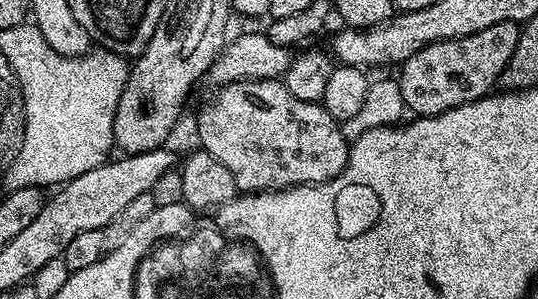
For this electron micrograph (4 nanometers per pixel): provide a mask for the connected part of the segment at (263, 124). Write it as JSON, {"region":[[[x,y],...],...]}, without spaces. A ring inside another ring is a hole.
{"region":[[[278,79],[272,81],[233,81],[221,86],[215,93],[218,94],[198,113],[198,141],[202,144],[199,146],[208,155],[212,155],[212,159],[220,159],[220,163],[224,163],[224,167],[228,167],[228,171],[232,171],[232,179],[242,193],[268,193],[271,189],[289,189],[292,185],[319,185],[332,180],[344,171],[346,160],[350,154],[350,145],[342,134],[340,122],[332,119],[332,115],[328,115],[328,111],[322,108],[321,104],[296,99],[287,91],[285,84]]]}

